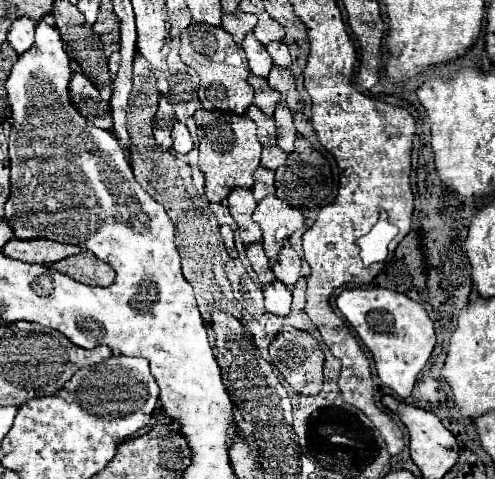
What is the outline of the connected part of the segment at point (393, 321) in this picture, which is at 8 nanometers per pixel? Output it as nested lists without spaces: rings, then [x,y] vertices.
[[[384,287],[344,289],[336,297],[336,305],[370,349],[380,381],[394,389],[400,397],[408,397],[414,389],[418,373],[428,363],[436,345],[434,323],[430,321],[426,309],[410,297]]]

